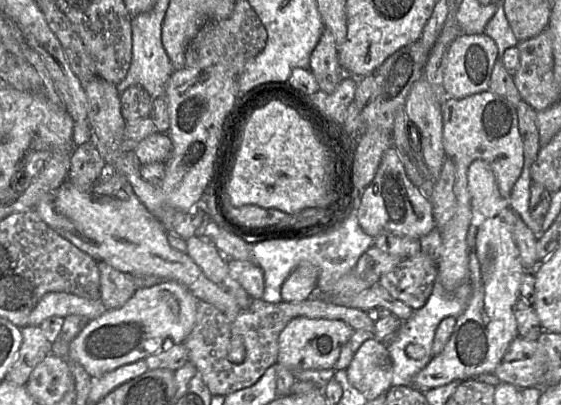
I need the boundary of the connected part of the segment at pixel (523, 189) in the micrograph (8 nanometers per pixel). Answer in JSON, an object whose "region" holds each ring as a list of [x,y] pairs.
{"region":[[[524,162],[522,172],[515,182],[507,201],[513,211],[515,211],[525,225],[532,230],[536,235],[540,235],[542,232],[542,222],[533,220],[529,211],[530,200],[530,168],[531,162]]]}

